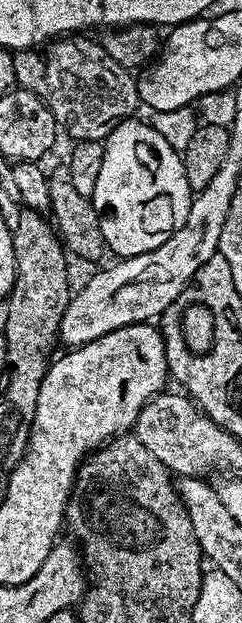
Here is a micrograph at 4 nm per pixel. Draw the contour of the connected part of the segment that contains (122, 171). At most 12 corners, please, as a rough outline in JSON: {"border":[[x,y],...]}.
{"border":[[153,123],[106,137],[92,197],[118,258],[168,242],[192,199]]}

